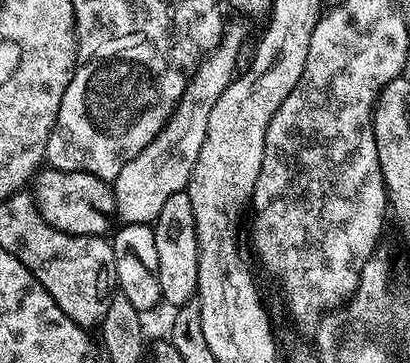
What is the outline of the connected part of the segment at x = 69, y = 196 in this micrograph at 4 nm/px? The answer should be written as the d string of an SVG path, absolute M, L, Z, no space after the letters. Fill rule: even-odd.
M43 167L33 177L32 195L44 222L69 236L106 236L111 231L110 216L112 220L115 215L114 190L107 181L92 174Z

